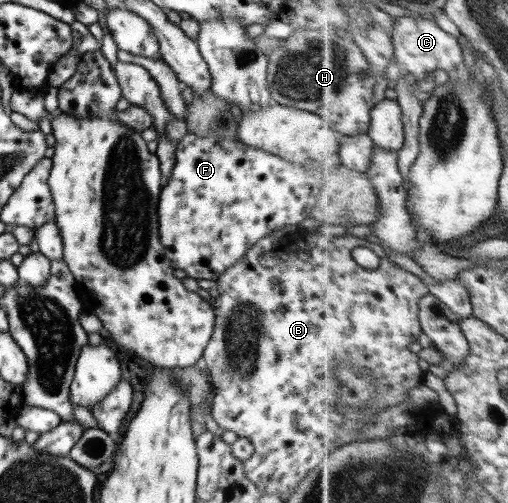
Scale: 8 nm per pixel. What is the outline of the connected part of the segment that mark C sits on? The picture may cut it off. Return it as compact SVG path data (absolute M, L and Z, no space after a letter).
M409 16L397 17L393 27L393 39L396 51L396 61L407 72L416 75L419 80L425 80L429 73L443 75L451 69L460 70L465 63L465 53L459 43L459 38L445 31L436 20L419 20Z

